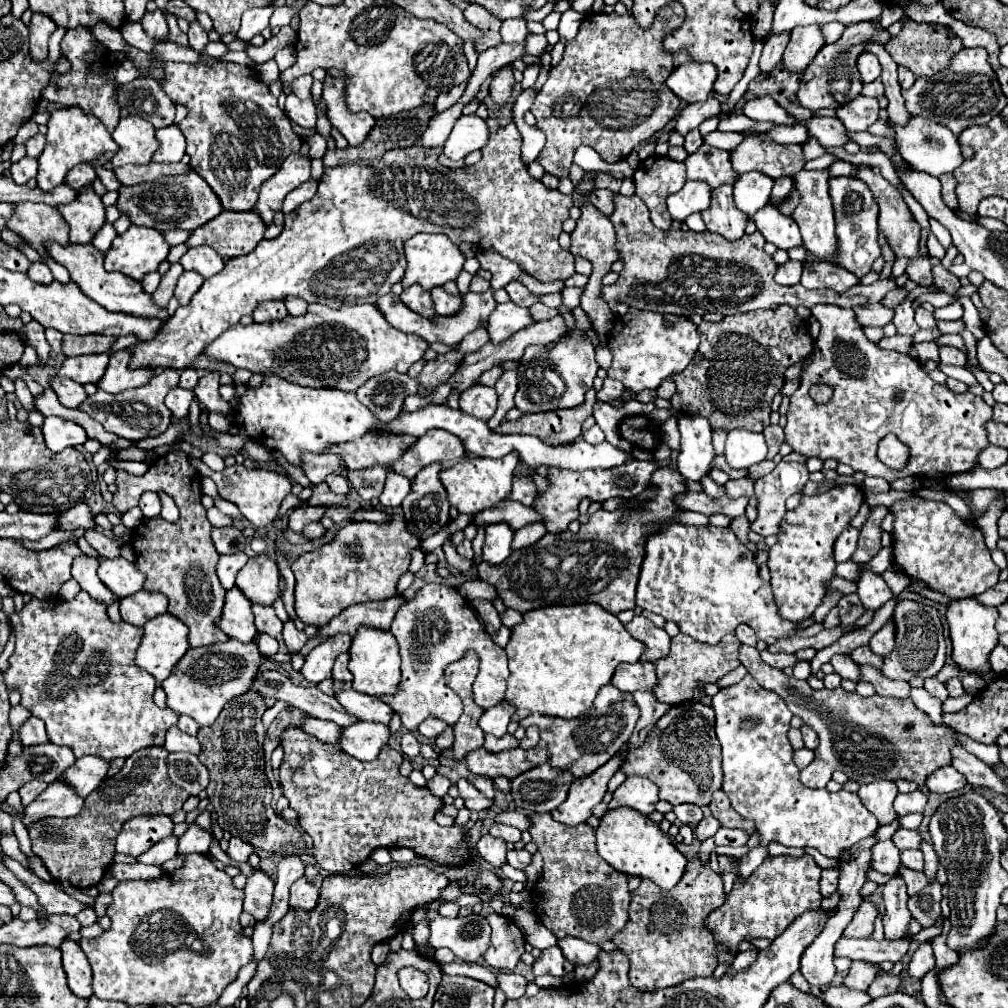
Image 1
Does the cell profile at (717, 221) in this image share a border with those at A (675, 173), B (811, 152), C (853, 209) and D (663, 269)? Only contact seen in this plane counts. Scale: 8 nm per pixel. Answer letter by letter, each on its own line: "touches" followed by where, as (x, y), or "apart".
A: apart
B: apart
C: apart
D: touches (724, 236)

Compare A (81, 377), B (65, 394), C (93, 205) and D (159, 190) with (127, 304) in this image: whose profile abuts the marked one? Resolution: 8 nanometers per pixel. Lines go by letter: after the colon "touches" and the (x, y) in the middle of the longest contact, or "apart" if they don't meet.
A: apart
B: apart
C: touches (81, 243)
D: apart

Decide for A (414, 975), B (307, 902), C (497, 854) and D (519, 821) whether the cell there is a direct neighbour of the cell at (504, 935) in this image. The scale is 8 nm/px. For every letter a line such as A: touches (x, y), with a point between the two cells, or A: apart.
A: apart
B: apart
C: apart
D: apart

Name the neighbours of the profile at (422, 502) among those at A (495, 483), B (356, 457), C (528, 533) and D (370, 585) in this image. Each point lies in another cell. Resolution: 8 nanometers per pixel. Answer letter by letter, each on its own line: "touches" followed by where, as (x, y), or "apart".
A: touches (444, 488)
B: apart
C: apart
D: touches (407, 526)

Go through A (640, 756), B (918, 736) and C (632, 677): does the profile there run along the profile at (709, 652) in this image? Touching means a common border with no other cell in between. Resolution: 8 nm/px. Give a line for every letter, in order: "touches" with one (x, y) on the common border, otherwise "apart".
A: touches (687, 701)
B: touches (738, 654)
C: touches (656, 676)

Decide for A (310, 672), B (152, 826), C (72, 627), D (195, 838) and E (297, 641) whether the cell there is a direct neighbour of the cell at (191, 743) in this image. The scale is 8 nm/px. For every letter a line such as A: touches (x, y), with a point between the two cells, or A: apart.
A: apart
B: apart
C: touches (166, 732)
D: apart
E: apart

